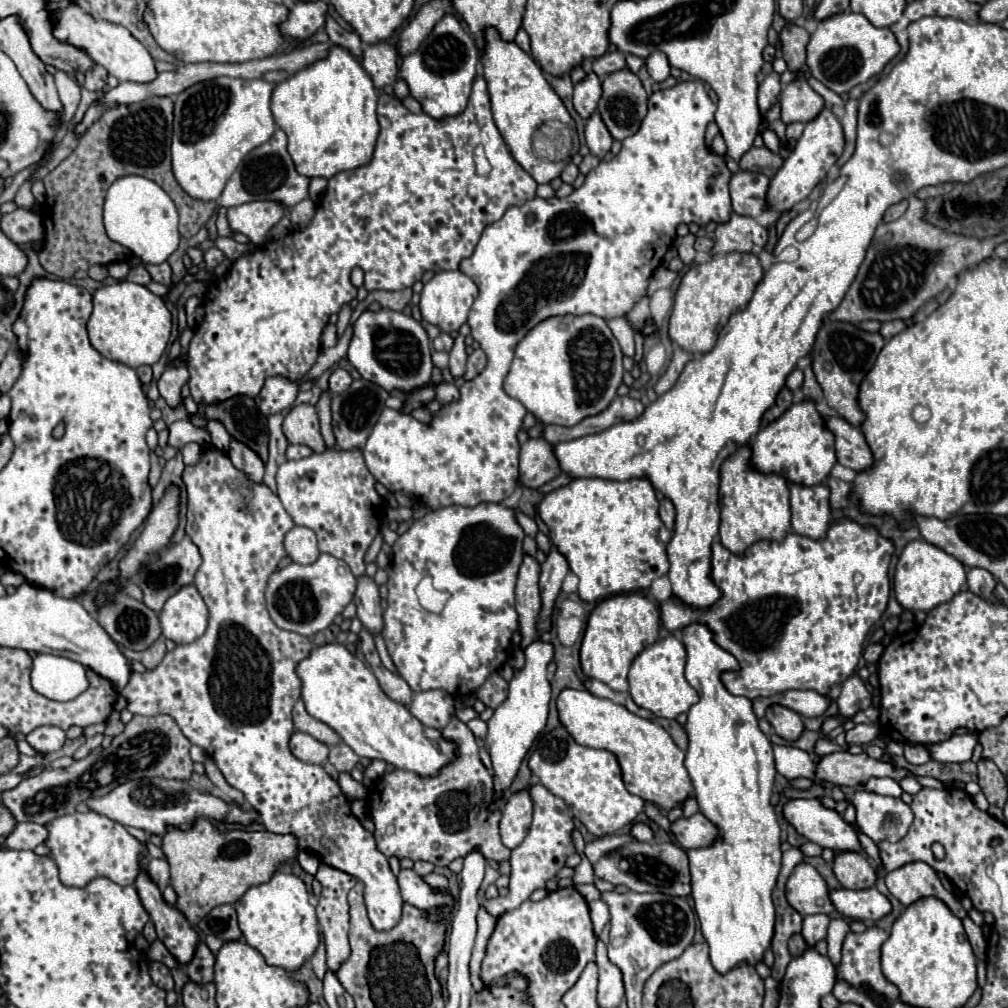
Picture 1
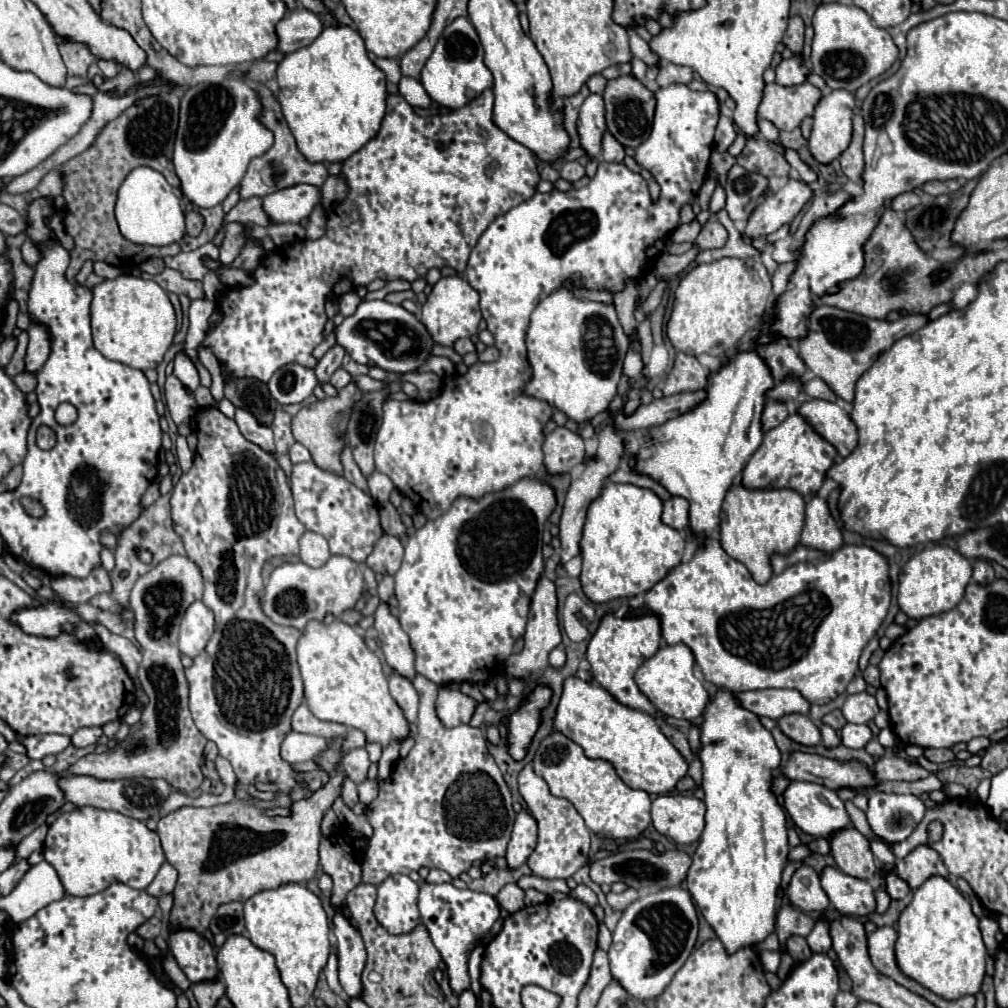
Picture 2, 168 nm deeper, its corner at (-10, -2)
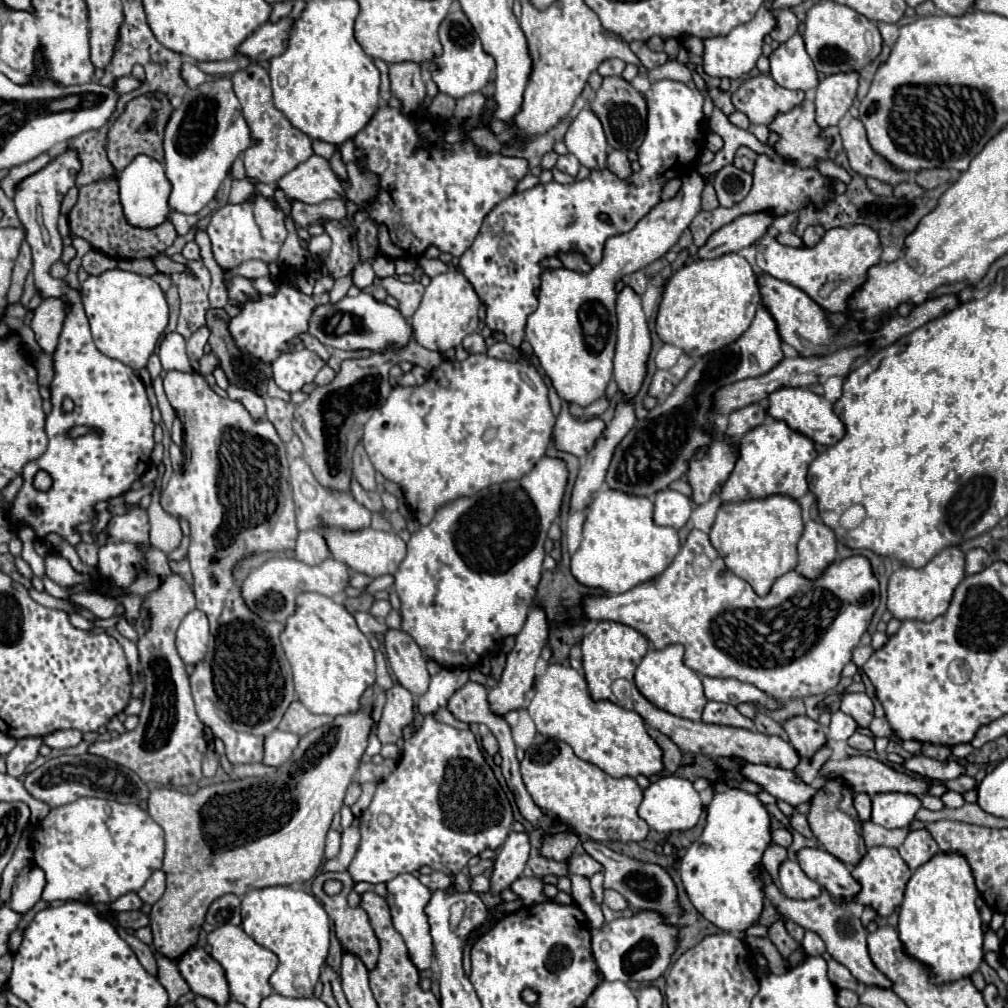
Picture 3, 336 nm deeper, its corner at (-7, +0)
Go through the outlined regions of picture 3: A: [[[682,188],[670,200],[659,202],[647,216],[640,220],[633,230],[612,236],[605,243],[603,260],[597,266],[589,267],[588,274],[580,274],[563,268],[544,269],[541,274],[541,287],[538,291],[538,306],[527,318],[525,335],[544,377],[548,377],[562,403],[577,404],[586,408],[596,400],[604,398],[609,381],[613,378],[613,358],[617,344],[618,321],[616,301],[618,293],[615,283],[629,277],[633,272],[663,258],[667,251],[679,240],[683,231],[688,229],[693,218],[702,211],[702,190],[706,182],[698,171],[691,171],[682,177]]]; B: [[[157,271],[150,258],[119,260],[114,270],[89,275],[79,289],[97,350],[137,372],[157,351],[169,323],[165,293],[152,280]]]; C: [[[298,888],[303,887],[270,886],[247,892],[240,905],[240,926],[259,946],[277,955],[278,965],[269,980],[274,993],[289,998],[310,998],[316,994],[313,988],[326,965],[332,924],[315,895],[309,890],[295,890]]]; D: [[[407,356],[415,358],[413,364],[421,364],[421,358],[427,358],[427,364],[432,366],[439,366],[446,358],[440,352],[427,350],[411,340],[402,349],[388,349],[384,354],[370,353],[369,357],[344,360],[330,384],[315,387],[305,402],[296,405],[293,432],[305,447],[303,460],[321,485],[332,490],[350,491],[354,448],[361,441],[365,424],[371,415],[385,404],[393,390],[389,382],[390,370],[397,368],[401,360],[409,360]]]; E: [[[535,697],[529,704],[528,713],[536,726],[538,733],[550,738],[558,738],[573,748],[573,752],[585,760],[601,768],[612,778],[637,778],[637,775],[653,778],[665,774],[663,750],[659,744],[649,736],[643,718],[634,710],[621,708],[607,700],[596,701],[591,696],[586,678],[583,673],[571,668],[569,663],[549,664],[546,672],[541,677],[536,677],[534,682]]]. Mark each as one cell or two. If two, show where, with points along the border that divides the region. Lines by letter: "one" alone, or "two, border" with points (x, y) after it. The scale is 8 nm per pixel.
A: one
B: two, border (116, 267), (134, 272), (151, 277)
C: one
D: one
E: one

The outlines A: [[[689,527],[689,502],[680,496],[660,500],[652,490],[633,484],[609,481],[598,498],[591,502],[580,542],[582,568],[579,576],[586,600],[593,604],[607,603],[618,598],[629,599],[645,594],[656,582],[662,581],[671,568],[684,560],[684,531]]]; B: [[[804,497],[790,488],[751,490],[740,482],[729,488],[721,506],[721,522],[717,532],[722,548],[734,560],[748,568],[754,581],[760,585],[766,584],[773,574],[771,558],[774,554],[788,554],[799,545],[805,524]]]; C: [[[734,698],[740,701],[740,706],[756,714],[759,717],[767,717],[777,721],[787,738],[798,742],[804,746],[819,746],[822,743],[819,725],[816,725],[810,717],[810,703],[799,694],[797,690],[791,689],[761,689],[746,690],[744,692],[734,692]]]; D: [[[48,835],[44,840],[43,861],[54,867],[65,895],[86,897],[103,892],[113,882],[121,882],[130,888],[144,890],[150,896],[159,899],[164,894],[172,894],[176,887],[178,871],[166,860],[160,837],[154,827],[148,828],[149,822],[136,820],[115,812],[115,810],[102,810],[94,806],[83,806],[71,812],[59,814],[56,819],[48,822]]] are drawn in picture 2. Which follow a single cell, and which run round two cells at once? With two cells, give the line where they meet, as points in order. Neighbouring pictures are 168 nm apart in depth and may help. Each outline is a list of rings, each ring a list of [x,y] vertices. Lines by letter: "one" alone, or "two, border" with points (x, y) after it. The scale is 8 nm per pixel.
A: two, border (663, 501), (660, 519), (667, 525), (683, 532)
B: one
C: two, border (807, 715), (797, 712), (786, 713), (776, 720)
D: two, border (166, 860), (159, 867), (145, 890)

